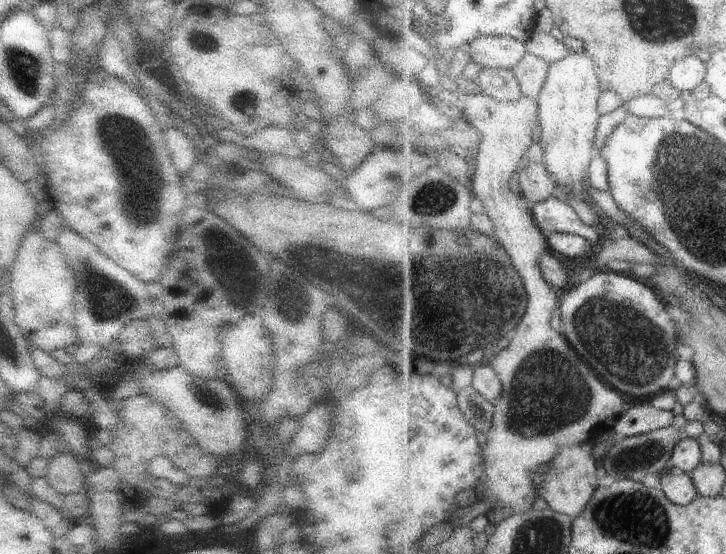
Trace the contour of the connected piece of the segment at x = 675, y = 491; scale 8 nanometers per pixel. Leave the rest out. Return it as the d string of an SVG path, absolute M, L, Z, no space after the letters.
M668 471L660 479L660 488L677 505L692 504L700 496L692 474L684 471Z

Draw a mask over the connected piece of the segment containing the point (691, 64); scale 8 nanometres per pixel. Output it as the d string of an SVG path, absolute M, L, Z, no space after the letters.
M692 55L679 60L672 67L669 79L677 89L693 91L707 80L708 71L707 63L698 55Z

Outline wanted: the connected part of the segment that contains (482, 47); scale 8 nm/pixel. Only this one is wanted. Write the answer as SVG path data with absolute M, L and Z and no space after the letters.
M482 35L462 46L471 60L483 67L512 69L530 50L527 43L511 36Z

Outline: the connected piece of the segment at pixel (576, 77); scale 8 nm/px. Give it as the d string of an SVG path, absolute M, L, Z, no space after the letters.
M585 51L582 52L576 52L576 54L571 54L570 56L567 56L566 59L555 62L551 66L551 71L549 72L549 77L547 78L547 81L545 82L544 88L541 90L540 96L538 98L539 103L541 104L540 109L540 123L541 128L543 131L541 132L541 143L544 145L546 154L545 154L545 163L548 165L548 168L550 169L550 172L556 177L556 180L560 185L573 185L573 188L575 191L582 195L582 198L584 200L587 200L587 197L584 196L584 175L586 174L588 176L588 180L590 182L589 178L589 172L591 171L591 164L594 162L595 157L597 155L597 151L594 150L594 144L596 144L596 134L598 134L598 120L600 120L601 112L599 111L599 100L600 97L603 95L603 86L601 84L601 80L599 77L599 66L595 63L595 60L591 58L591 56L588 56Z

